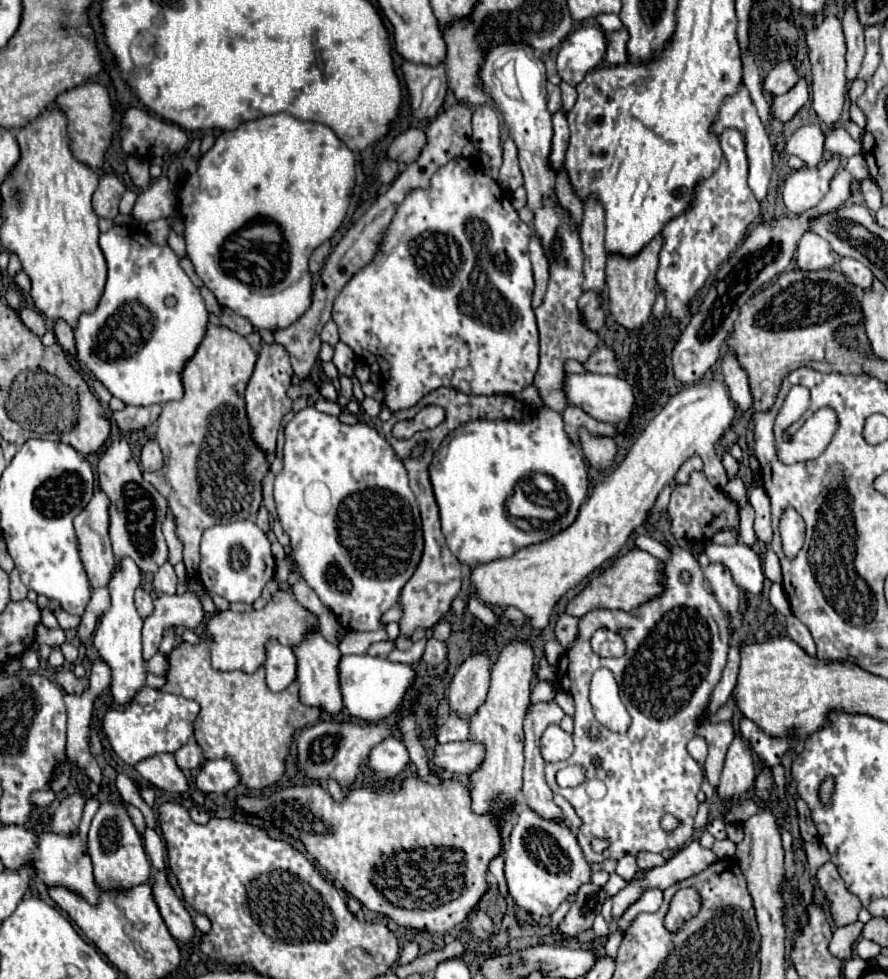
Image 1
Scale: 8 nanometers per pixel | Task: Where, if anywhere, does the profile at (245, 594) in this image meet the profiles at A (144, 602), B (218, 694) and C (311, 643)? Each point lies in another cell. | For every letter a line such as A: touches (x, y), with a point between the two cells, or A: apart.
A: apart
B: apart
C: apart

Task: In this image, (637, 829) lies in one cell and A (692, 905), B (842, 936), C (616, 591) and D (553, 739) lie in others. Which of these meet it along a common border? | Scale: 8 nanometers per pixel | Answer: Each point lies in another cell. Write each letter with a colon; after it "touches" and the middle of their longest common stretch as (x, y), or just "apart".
A: apart
B: apart
C: touches (633, 609)
D: touches (568, 756)

